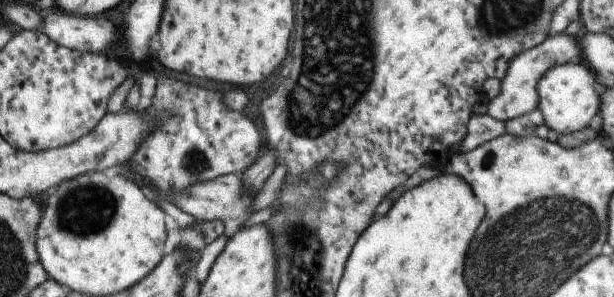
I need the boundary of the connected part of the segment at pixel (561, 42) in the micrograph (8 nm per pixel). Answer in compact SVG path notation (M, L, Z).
M564 31L547 37L532 48L523 50L517 54L507 66L505 75L501 81L500 93L487 100L487 115L505 123L510 119L528 114L537 107L539 101L536 92L538 79L549 69L556 65L572 62L584 62L578 44L577 36L569 35Z

